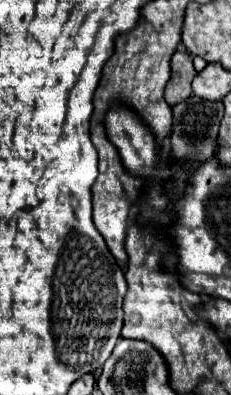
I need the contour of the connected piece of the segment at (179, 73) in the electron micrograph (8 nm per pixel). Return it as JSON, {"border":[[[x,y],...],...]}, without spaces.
{"border":[[[179,48],[173,54],[171,70],[173,70],[173,74],[165,88],[165,100],[169,106],[175,106],[191,96],[191,82],[197,76],[197,70],[193,68],[191,54],[187,54],[187,50],[183,50],[183,48]]]}

